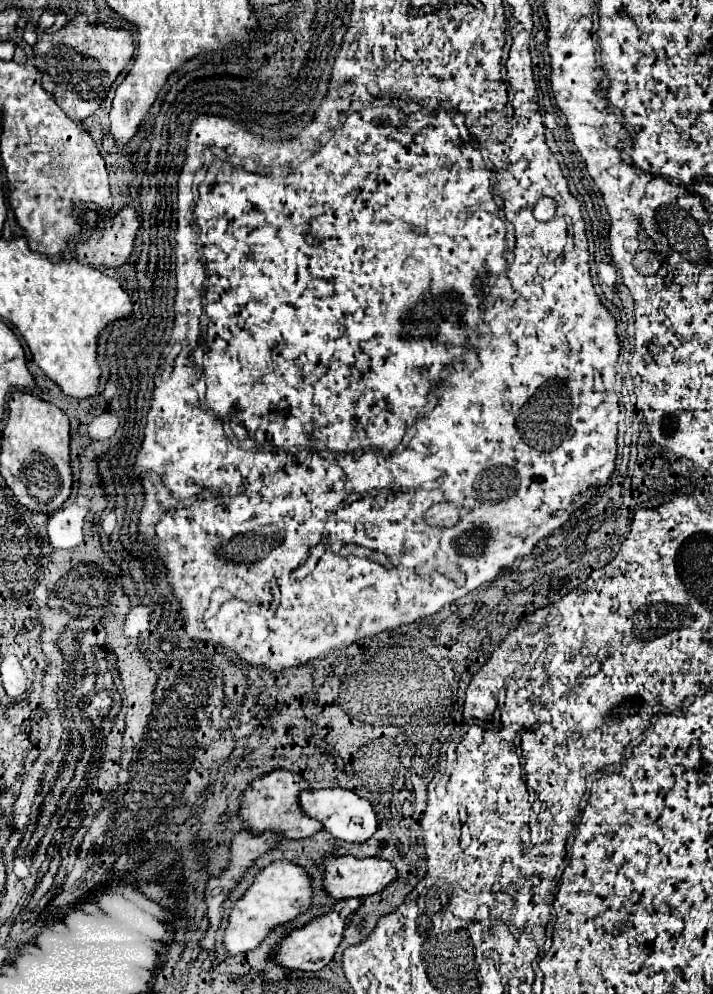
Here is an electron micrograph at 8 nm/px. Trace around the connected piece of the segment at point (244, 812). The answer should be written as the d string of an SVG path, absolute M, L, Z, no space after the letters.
M274 770L266 776L256 778L244 792L240 816L250 824L252 832L256 834L264 834L266 830L270 830L284 838L310 838L316 832L324 830L324 826L318 820L308 818L300 808L298 796L302 790L310 790L310 784L302 776L292 774L288 770Z

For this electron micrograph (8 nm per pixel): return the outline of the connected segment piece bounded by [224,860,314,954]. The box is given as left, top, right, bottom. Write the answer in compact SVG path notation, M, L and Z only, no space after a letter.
M276 860L270 866L266 866L254 880L254 884L248 888L244 898L240 898L228 920L228 928L224 932L224 944L230 954L242 954L258 948L262 940L278 926L284 926L292 922L294 918L306 914L310 910L310 900L312 900L312 878L308 872L292 864L288 860Z

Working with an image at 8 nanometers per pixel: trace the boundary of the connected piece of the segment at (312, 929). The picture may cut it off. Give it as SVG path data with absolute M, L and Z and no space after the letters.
M350 898L350 900L340 900L336 902L336 906L322 918L316 918L312 924L304 926L304 928L298 928L294 932L290 932L282 942L280 942L280 948L276 952L276 962L286 966L286 968L298 968L298 970L312 970L312 972L318 972L322 970L326 964L332 962L340 942L342 942L342 936L344 936L344 930L348 926L348 918L350 914L354 914L358 908L362 906L362 900L360 898Z

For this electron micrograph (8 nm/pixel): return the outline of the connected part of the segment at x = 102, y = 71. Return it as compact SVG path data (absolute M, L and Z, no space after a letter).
M78 14L66 28L42 32L38 36L38 44L34 46L34 62L42 72L44 88L54 96L62 112L74 122L82 122L100 108L110 86L132 60L132 52L134 44L128 30L90 24L84 14Z

